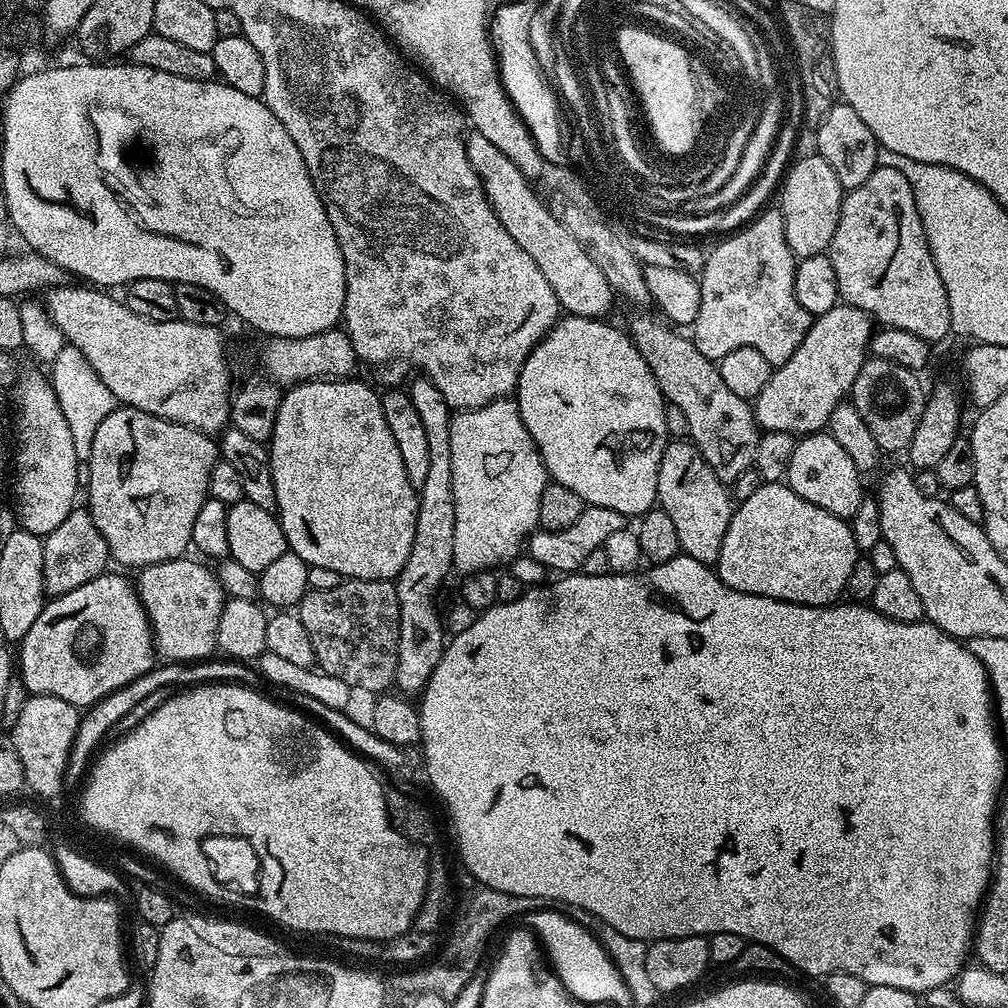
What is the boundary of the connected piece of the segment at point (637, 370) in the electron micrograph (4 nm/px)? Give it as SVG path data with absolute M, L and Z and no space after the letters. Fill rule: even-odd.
M561 315L556 325L536 343L534 350L530 350L526 362L520 367L514 399L522 414L522 422L544 460L544 468L555 483L566 486L566 490L574 490L574 494L578 494L578 498L582 498L585 505L606 506L606 510L618 510L618 514L626 518L639 518L657 503L658 466L662 462L664 448L670 442L668 416L664 413L666 401L654 374L650 374L650 366L646 366L646 358L642 358L642 354L638 354L633 346L631 336L623 327L615 328L614 325L607 324L608 322L607 319L591 316Z

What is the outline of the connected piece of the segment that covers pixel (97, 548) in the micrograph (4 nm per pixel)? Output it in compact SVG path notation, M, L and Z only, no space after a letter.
M73 507L70 514L66 514L66 519L51 532L43 537L44 549L42 550L42 578L44 579L44 591L49 597L55 598L62 594L70 594L70 590L78 590L78 586L86 586L94 578L105 575L107 564L110 564L108 547L106 540L94 526L94 518L88 513L87 507Z

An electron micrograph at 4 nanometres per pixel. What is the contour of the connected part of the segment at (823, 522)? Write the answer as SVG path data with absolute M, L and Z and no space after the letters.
M761 483L750 498L735 505L714 571L723 584L742 594L823 608L837 603L845 595L850 570L854 570L857 558L852 525L845 517L830 514L830 510L822 510L822 506L814 506L814 502L806 502L806 498L789 488L787 483Z

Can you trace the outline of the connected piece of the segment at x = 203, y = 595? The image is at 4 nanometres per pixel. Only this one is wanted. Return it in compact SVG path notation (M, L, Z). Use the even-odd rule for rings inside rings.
M199 559L167 560L161 564L152 564L148 568L139 569L135 577L136 592L144 609L148 611L148 621L154 633L154 648L168 662L203 662L217 651L216 635L218 634L218 617L222 615L222 606L226 593L215 571L207 568Z

